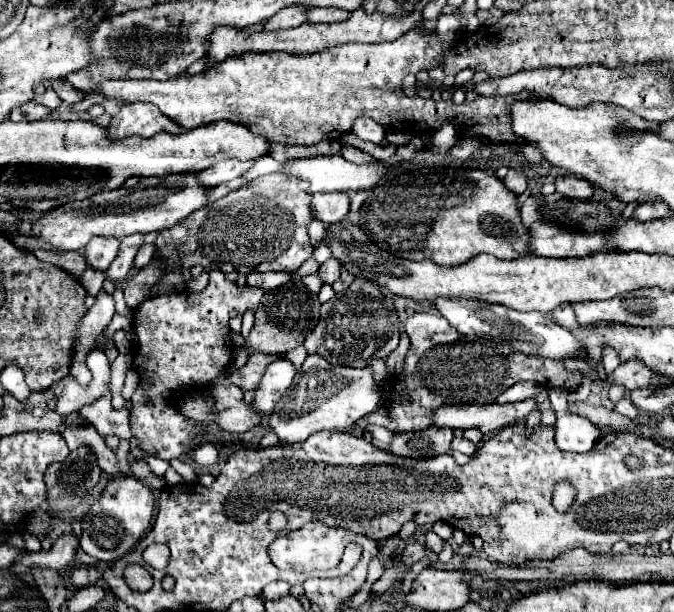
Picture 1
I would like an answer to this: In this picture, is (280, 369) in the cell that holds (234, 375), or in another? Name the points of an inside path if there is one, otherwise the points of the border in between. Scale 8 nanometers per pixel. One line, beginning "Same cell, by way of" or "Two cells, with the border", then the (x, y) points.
Two cells, with the border (255, 390), (258, 388), (267, 366), (281, 356)

